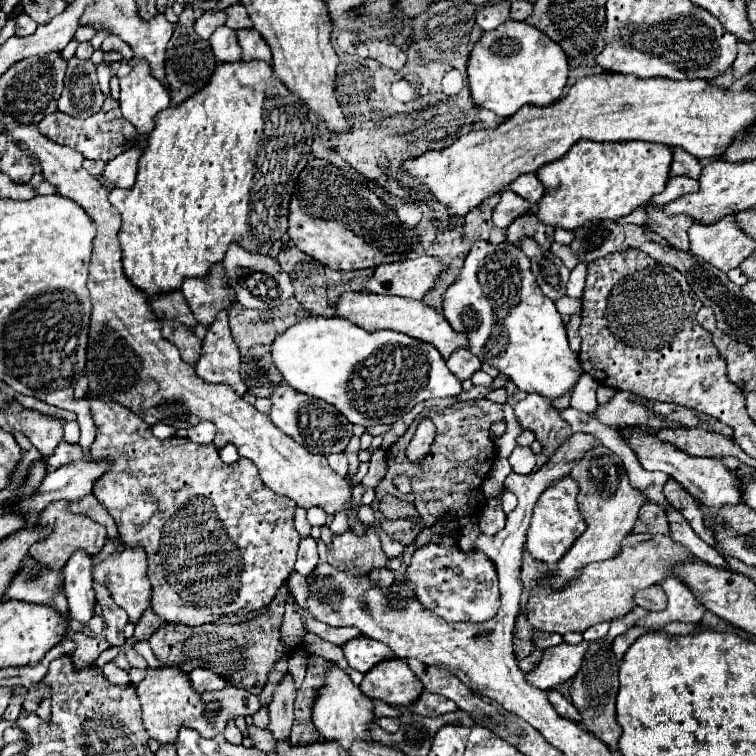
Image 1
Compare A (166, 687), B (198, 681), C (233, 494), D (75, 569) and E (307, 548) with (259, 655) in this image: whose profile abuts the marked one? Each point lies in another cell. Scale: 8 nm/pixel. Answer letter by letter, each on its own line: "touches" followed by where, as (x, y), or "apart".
A: touches (244, 688)
B: touches (213, 672)
C: touches (191, 625)
D: apart
E: apart

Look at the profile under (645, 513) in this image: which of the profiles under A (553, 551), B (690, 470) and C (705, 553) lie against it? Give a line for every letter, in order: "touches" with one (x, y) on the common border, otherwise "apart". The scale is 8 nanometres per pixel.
A: apart
B: apart
C: touches (667, 520)

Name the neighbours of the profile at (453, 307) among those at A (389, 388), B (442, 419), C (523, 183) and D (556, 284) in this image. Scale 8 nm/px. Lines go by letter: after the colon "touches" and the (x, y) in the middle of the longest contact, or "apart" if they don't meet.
A: apart
B: apart
C: apart
D: touches (534, 274)

